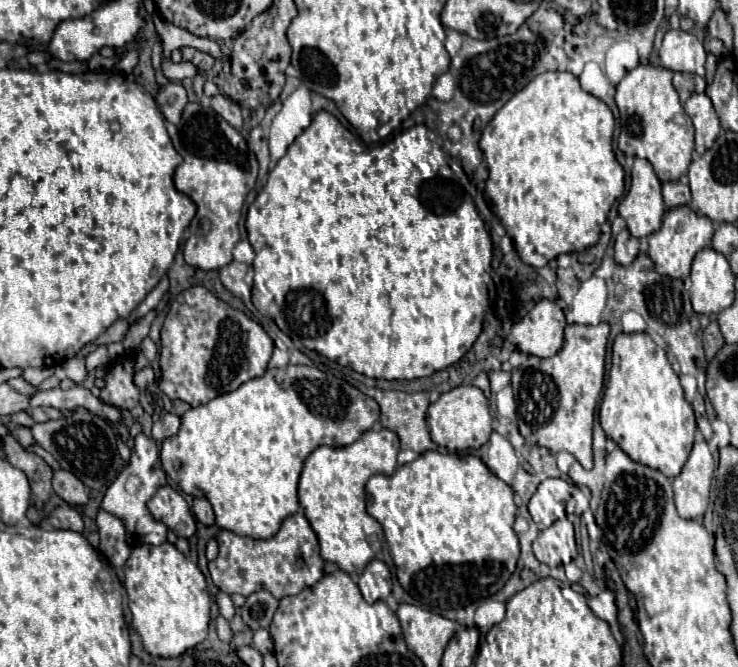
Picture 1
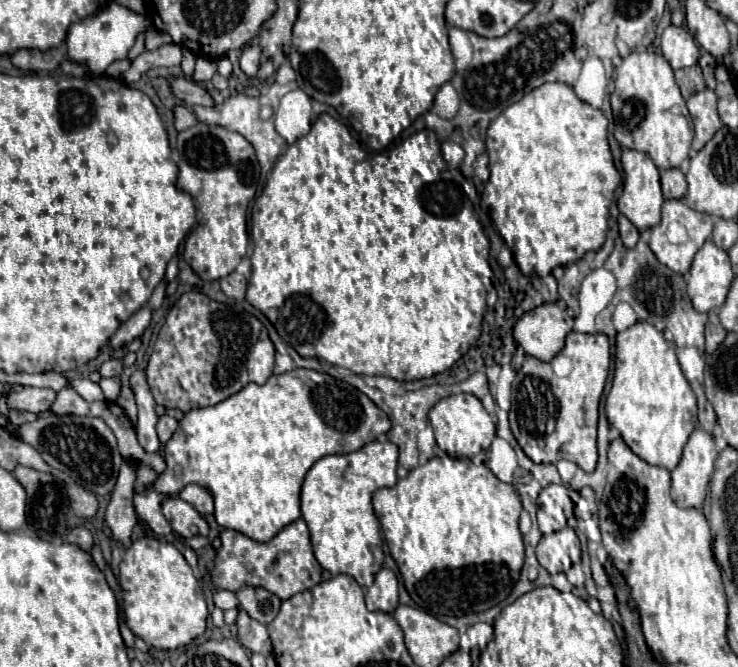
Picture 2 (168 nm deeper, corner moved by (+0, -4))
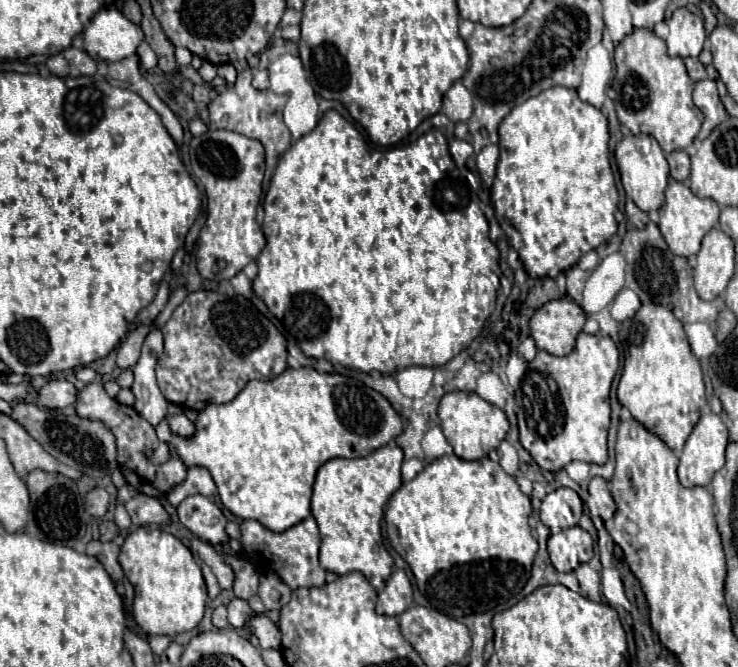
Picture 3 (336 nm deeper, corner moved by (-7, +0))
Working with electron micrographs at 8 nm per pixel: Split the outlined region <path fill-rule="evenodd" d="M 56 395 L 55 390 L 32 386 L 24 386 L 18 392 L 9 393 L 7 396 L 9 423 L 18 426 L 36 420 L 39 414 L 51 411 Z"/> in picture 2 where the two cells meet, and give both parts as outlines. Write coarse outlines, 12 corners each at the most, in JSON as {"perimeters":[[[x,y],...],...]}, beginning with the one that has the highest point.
{"perimeters":[[[24,386],[9,393],[9,409],[51,411],[55,390]],[[9,409],[9,423],[22,425],[38,418],[33,412]]]}

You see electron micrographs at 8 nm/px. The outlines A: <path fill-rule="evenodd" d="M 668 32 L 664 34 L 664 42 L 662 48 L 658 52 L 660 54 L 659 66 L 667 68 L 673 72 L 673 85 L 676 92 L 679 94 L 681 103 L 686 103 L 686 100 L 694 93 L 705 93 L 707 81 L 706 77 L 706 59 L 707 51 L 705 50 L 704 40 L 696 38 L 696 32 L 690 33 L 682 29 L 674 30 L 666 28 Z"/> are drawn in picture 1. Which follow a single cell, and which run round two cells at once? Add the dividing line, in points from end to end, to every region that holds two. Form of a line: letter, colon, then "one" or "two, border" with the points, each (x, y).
A: two, border (673, 73), (676, 71), (694, 73), (704, 78)

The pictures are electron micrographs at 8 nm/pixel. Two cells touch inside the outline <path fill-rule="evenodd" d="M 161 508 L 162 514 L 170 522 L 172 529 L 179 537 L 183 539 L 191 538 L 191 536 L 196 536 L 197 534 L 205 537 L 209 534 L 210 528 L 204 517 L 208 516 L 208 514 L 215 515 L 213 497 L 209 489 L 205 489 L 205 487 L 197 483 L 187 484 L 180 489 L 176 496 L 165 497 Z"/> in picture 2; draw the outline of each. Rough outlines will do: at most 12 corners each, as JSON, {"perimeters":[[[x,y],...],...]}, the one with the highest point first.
{"perimeters":[[[197,483],[183,486],[177,496],[203,517],[215,515],[209,489]],[[179,496],[162,514],[179,537],[209,534],[202,514]]]}

